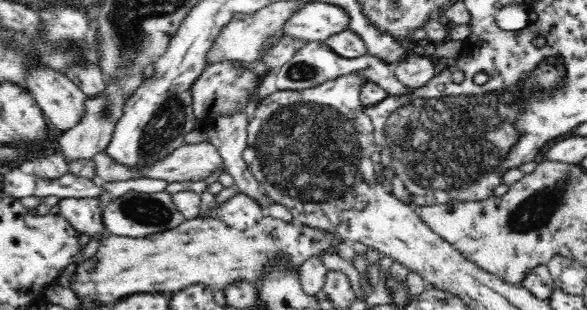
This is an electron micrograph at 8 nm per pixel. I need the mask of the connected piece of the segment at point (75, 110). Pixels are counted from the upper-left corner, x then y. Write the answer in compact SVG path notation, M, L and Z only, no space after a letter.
M33 67L26 86L55 135L70 131L83 118L87 97L69 77L47 67Z

